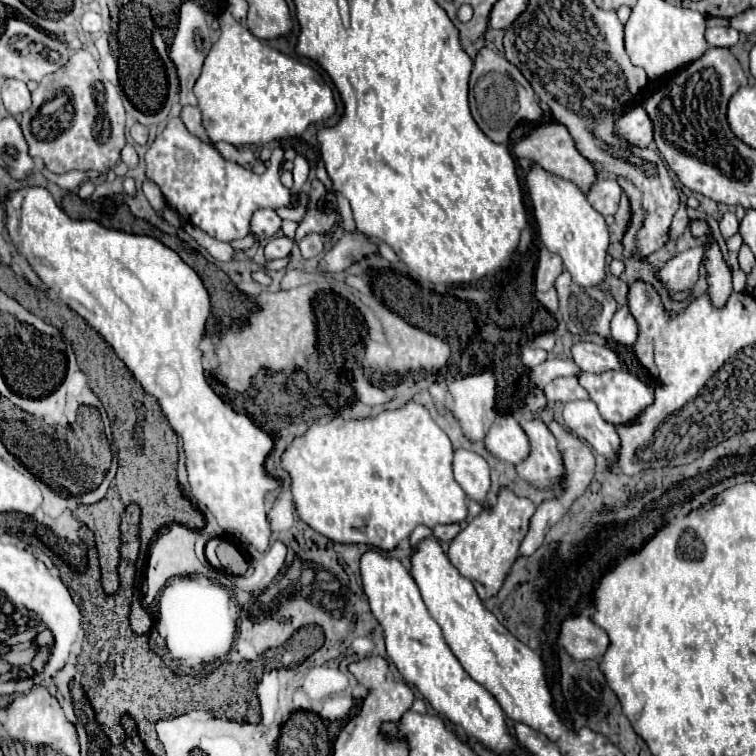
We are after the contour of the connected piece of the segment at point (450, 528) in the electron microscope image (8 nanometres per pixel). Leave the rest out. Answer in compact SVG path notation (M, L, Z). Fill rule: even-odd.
M451 523L451 525L435 525L433 527L433 537L439 541L451 541L457 533L459 533L459 525Z

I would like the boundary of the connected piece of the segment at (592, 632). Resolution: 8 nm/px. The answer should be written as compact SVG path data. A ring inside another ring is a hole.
M587 615L569 617L561 623L557 643L577 661L601 657L609 645L605 631Z

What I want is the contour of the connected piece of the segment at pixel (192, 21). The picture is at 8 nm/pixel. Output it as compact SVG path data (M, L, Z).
M185 1L179 9L179 25L177 25L177 33L175 33L175 39L171 43L171 59L177 67L177 75L179 75L179 101L181 105L197 105L197 99L193 95L193 83L197 81L199 73L201 73L201 67L203 67L203 61L205 61L205 55L209 53L211 49L211 37L209 37L209 27L207 27L207 21L205 21L205 11L195 5L193 1Z

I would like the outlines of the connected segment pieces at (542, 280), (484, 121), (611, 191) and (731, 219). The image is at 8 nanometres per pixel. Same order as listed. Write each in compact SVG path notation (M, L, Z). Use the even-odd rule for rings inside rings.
M541 247L539 251L539 263L535 271L535 287L537 291L547 291L553 287L557 275L563 271L563 263L559 255L553 255L549 249Z
M483 47L473 61L473 71L469 77L469 105L479 129L495 143L509 143L509 133L519 123L535 123L541 119L539 97L531 89L529 81L501 53L487 47Z
M603 179L603 181L597 181L589 189L587 201L603 217L607 217L607 215L615 215L617 205L619 205L619 197L621 197L621 187L613 179Z
M725 213L723 219L719 221L719 229L721 229L721 235L723 239L729 239L737 233L737 227L739 227L739 219L733 215L733 213Z

